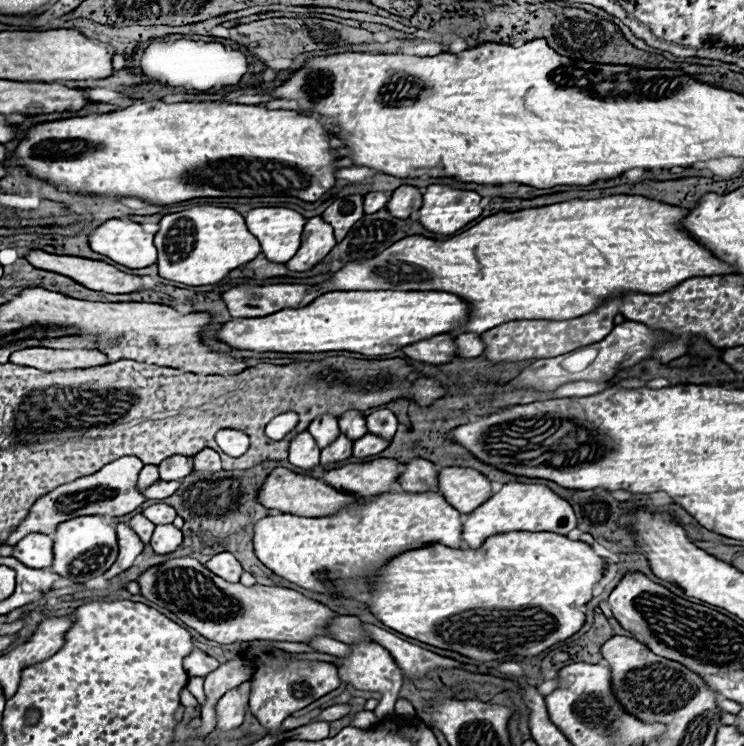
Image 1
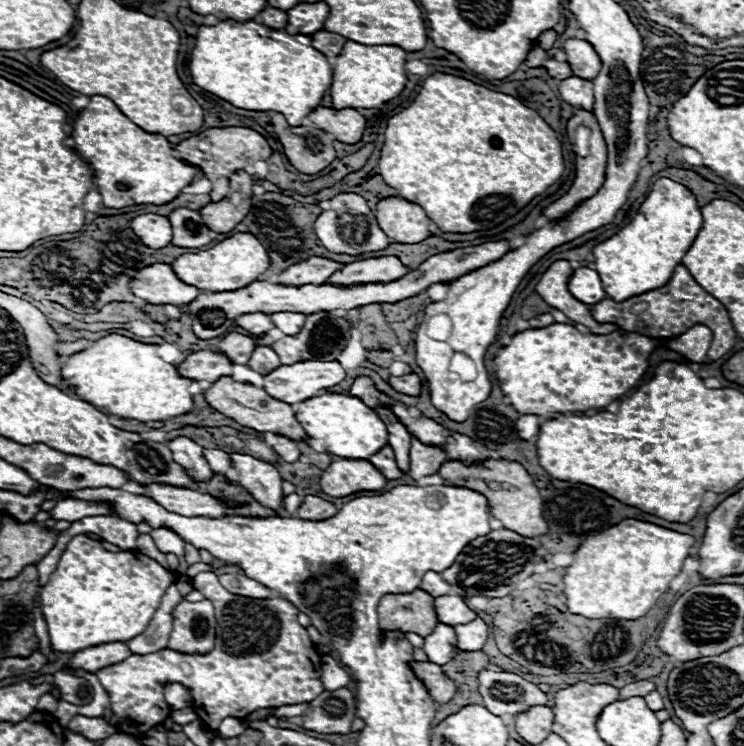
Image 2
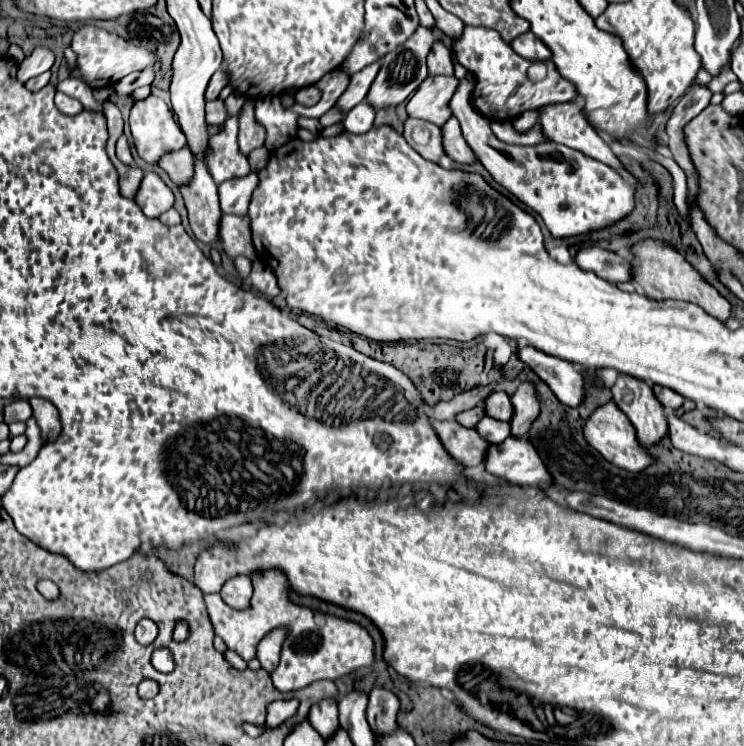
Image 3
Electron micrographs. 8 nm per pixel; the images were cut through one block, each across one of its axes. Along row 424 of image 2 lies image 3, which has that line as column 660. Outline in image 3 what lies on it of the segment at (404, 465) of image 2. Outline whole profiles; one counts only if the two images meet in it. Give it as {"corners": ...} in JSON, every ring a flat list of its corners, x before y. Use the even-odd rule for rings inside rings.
{"corners":[[652,386,652,390,654,390,654,396,656,396,656,400,664,406,664,408,680,408,682,406,682,402,684,402,684,398,680,396,680,394,676,394,674,390,668,390,668,388,664,388,664,386]]}

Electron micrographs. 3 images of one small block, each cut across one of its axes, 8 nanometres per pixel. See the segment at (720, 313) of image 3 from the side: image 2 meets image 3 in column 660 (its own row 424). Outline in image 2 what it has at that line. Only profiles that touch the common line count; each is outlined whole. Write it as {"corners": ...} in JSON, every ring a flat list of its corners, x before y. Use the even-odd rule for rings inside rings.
{"corners":[[224,376,224,378,216,380,216,382,204,392,204,398,206,398,206,402,208,402,214,410,222,412,224,416,236,420,236,422,242,424,242,426,254,428,254,430,258,430,258,432,278,432,278,434,288,436,290,440,296,440,296,442,300,442,300,440,308,442,308,440,310,440,310,438,306,436,306,432,302,430,302,426,298,424,298,420,296,420,294,410,292,410,290,404,272,398,266,390,256,388,256,386,252,386,252,384,234,382,232,378]]}

